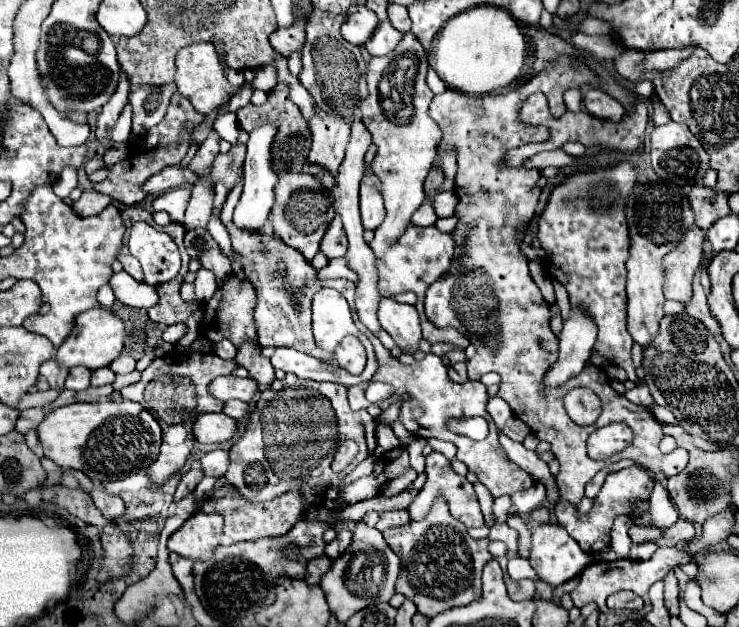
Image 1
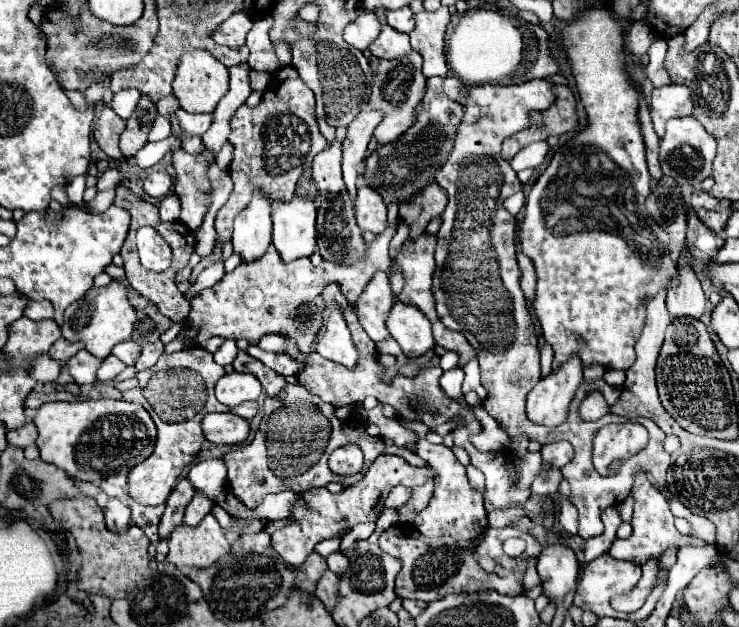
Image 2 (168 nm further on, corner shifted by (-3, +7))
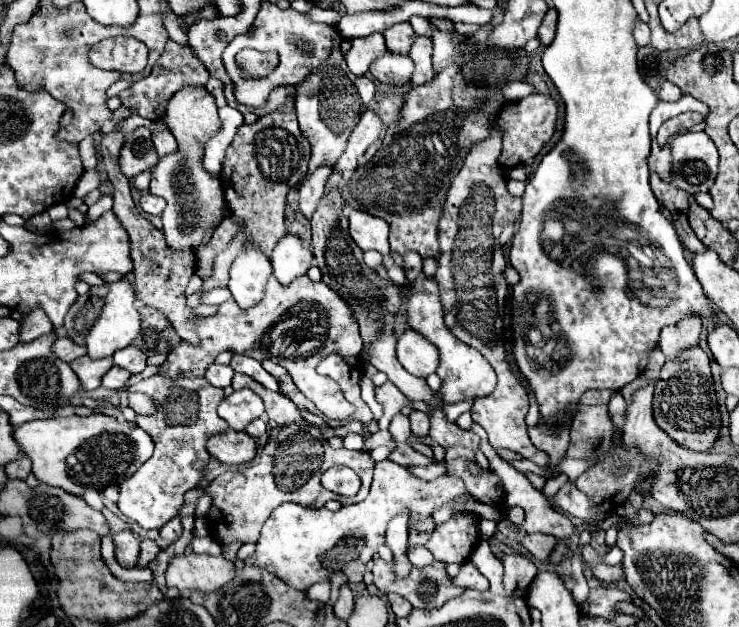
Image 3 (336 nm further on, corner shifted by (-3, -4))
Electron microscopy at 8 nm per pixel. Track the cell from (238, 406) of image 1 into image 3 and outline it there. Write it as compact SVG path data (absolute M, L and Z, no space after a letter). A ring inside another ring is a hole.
M254 419L254 421L246 427L246 433L252 435L252 437L262 437L266 431L268 431L268 425L266 425L264 419Z

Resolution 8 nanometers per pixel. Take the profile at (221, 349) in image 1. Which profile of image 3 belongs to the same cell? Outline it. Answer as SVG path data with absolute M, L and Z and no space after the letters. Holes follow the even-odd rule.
M214 363L208 371L206 371L206 381L212 383L212 387L218 387L218 389L226 389L230 387L232 383L232 377L234 377L234 371L230 365L218 365Z

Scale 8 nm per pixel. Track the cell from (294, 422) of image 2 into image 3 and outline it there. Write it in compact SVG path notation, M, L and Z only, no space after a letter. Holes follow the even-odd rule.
M298 427L298 429L300 433L292 435L288 441L284 441L278 447L270 445L272 441L268 441L268 445L260 449L252 467L234 467L232 471L222 473L208 485L206 493L210 493L212 497L212 509L210 509L210 515L206 515L206 519L210 523L210 535L220 545L228 545L232 541L256 543L264 521L278 505L286 501L298 503L302 507L320 509L330 499L336 499L342 505L350 505L350 503L362 501L368 495L370 483L372 483L372 471L374 471L374 461L370 459L368 453L330 449L328 441L322 439L318 429L314 427ZM334 465L346 465L358 473L358 477L362 479L362 487L358 495L340 497L322 487L320 483L322 473Z

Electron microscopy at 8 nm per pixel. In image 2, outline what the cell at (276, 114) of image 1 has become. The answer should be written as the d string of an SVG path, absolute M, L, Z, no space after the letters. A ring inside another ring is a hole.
M284 66L274 72L268 88L262 94L262 102L256 108L240 106L230 120L228 140L234 144L234 160L228 168L234 182L234 190L228 202L216 214L216 232L218 244L212 256L202 258L202 262L192 270L190 282L196 280L196 274L208 264L222 260L222 244L232 234L234 216L248 206L252 198L252 188L260 186L272 200L290 200L298 178L306 168L310 168L312 158L326 148L326 138L320 134L320 128L314 118L314 92L302 82L298 72L292 66Z

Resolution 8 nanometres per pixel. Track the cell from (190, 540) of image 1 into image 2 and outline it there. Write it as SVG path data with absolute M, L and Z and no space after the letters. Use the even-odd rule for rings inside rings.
M206 514L196 526L180 524L174 528L168 538L168 548L168 562L176 566L186 564L194 568L206 568L222 558L230 550L230 544L218 520L212 514Z

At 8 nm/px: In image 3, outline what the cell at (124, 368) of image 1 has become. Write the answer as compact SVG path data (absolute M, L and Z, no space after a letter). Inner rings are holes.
M134 345L124 347L114 355L114 365L128 369L130 373L140 373L146 367L146 353Z

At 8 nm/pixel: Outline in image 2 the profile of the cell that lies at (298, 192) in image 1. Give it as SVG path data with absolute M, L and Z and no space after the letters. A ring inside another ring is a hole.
M294 196L288 202L276 200L272 204L272 242L284 262L314 254L318 236L316 216L316 202L304 196Z

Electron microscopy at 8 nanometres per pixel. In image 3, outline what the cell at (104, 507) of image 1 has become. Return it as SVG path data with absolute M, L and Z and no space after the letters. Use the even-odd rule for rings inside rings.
M120 531L114 535L114 549L116 549L116 559L122 567L132 569L136 567L140 545L138 539L134 537L132 531Z

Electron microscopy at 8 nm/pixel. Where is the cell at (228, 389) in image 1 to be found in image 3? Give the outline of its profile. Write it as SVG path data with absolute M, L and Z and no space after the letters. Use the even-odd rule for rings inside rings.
M240 389L228 395L220 407L218 415L230 425L234 431L244 431L246 425L254 419L258 419L264 413L264 403L262 399L250 391L250 389Z

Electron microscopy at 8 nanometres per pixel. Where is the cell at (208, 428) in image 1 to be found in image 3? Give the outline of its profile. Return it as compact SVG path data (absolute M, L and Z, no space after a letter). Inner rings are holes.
M228 429L226 433L214 435L208 441L208 451L220 463L226 463L226 465L248 465L256 457L258 443L248 433L240 433L240 431Z

